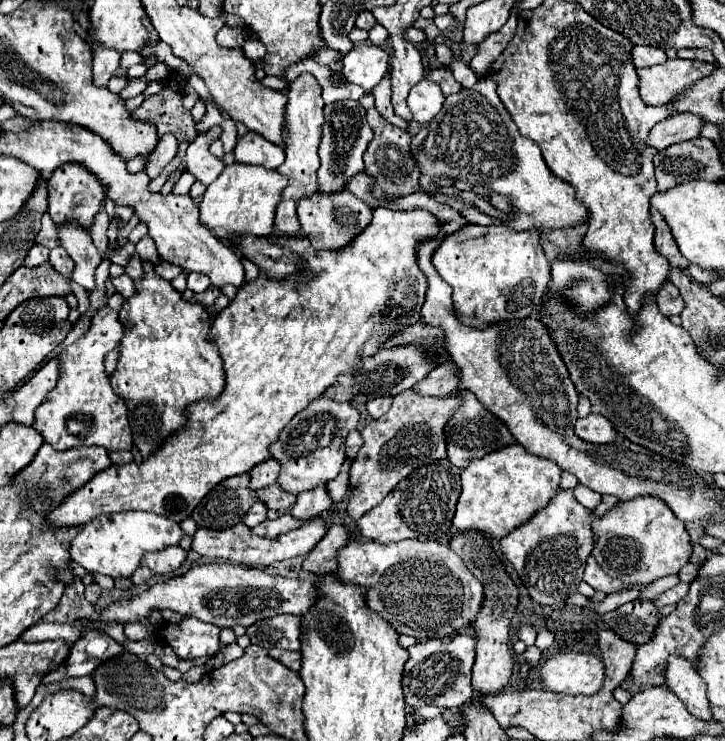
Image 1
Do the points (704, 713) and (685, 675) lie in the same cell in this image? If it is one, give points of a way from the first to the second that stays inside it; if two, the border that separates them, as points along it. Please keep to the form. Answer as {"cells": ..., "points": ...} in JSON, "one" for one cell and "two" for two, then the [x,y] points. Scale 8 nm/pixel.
{"cells":"one","points":[[694,695]]}

